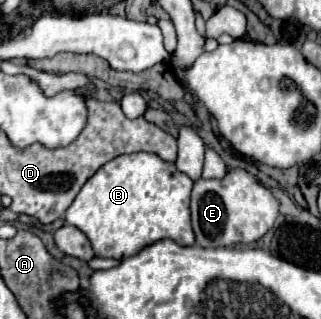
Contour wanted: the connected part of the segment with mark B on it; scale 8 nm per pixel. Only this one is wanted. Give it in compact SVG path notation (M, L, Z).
M134 152L118 156L106 162L78 192L72 206L66 210L64 222L80 228L90 240L96 256L100 258L126 258L140 252L144 246L170 238L180 246L194 244L194 232L190 224L190 190L192 180L176 168L172 162L164 162L158 154L152 152Z

